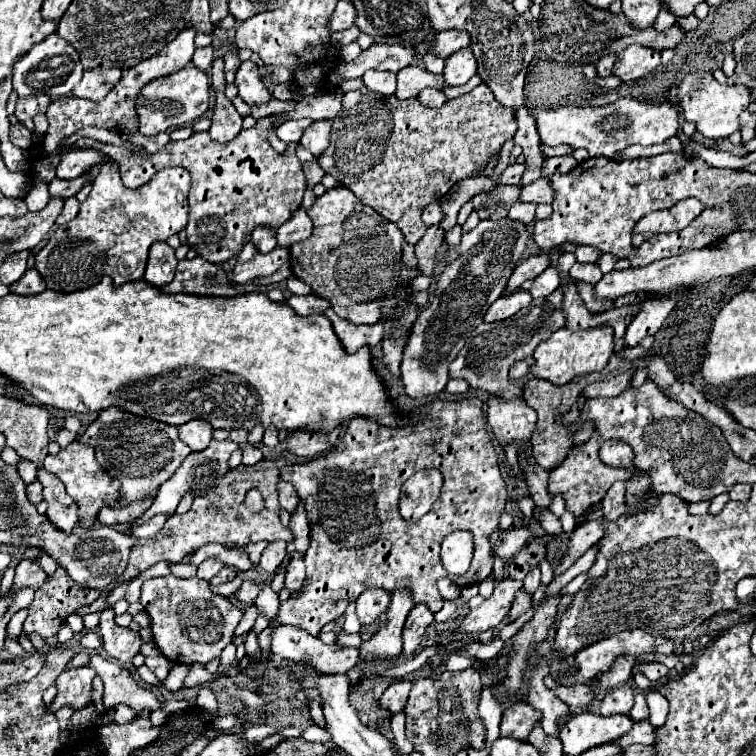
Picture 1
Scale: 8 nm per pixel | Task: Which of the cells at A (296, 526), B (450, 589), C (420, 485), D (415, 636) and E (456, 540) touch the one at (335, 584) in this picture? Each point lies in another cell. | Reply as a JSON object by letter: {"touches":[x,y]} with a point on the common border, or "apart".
{"A":{"touches":[308,525]},"B":{"touches":[450,579]},"C":{"touches":[435,501]},"D":{"touches":[425,605]},"E":{"touches":[472,552]}}

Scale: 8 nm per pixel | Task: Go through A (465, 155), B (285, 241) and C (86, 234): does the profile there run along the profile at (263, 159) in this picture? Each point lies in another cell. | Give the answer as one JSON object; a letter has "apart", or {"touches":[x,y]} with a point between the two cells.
{"A":{"touches":[296,154]},"B":{"touches":[289,219]},"C":{"touches":[153,176]}}

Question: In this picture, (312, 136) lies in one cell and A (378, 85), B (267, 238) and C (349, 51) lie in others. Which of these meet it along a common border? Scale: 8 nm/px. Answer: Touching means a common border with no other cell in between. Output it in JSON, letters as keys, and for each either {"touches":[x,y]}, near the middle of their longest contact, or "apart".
{"A":"apart","B":"apart","C":"apart"}

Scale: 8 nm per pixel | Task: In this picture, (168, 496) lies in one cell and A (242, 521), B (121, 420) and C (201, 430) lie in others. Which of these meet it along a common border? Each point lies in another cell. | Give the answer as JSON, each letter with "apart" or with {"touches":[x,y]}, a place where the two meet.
{"A":{"touches":[216,485]},"B":{"touches":[172,476]},"C":{"touches":[203,449]}}

